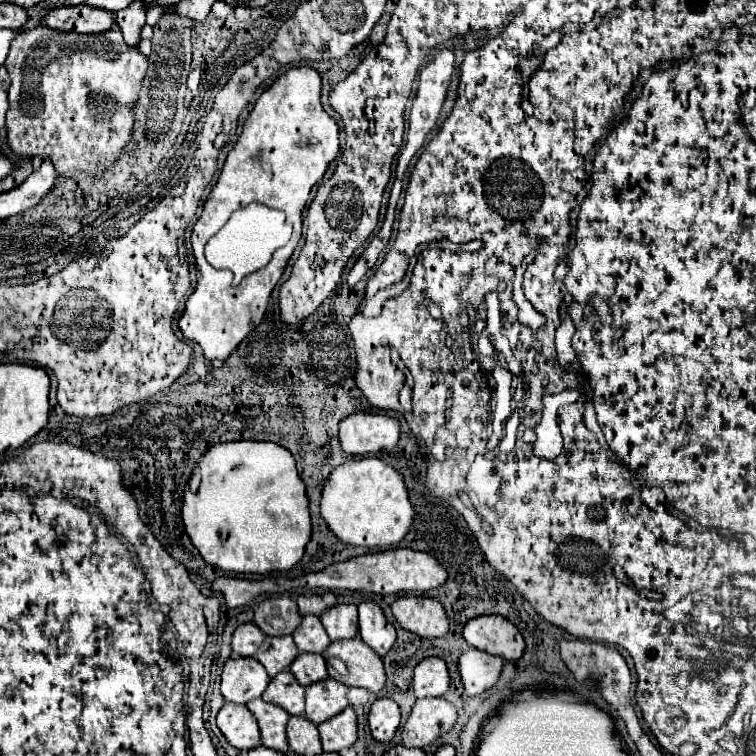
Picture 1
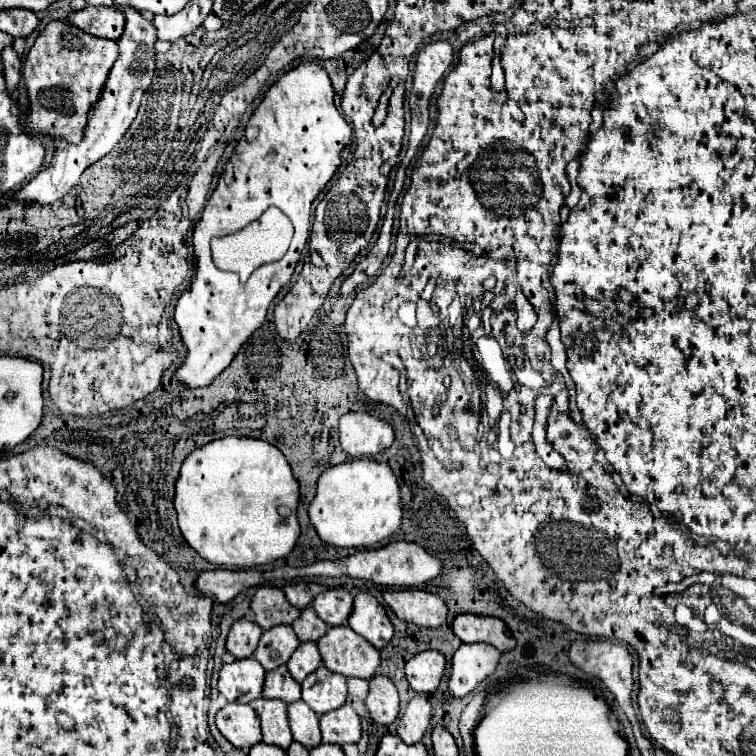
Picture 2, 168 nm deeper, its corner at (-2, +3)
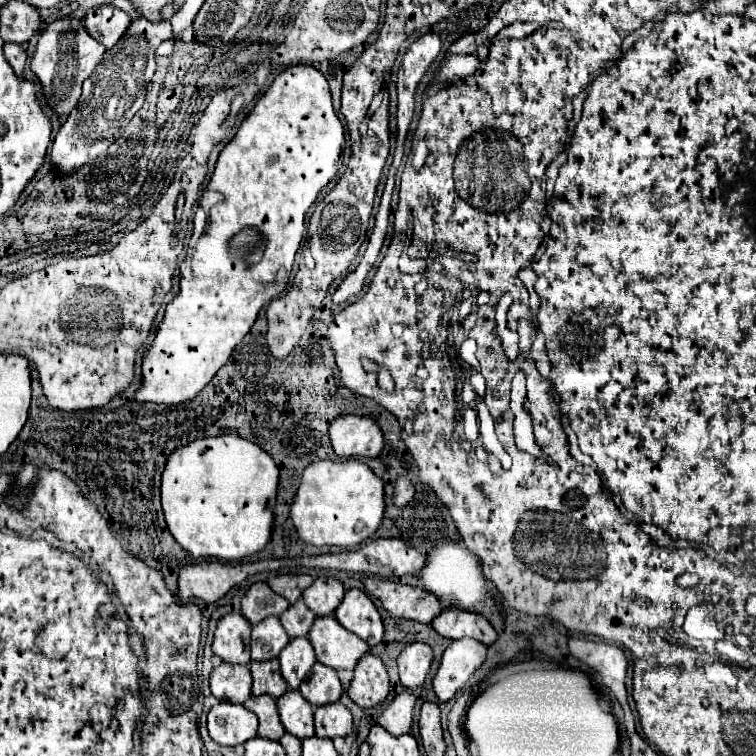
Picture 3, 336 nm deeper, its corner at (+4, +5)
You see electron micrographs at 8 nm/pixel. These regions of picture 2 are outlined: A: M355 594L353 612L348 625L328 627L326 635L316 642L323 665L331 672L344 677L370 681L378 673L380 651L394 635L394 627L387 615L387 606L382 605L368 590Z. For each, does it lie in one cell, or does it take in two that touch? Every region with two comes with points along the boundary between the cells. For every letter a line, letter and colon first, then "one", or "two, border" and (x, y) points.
A: two, border (347, 625), (364, 637), (379, 651)

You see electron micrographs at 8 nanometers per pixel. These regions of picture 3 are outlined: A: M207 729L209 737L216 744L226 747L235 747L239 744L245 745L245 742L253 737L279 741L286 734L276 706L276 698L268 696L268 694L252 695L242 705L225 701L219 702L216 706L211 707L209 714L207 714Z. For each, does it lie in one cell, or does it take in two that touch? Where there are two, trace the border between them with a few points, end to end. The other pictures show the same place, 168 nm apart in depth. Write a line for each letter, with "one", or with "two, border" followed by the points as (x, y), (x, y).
A: two, border (241, 705), (244, 705), (256, 716), (258, 736)

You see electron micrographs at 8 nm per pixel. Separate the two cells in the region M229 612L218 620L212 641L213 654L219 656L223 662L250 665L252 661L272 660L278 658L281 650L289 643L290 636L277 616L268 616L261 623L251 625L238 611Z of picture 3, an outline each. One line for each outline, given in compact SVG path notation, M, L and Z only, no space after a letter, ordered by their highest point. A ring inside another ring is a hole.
M238 611L222 616L217 622L212 652L229 664L250 665L250 637L252 625Z
M268 616L261 623L252 625L250 655L252 661L278 658L281 650L289 643L287 634L277 616Z

